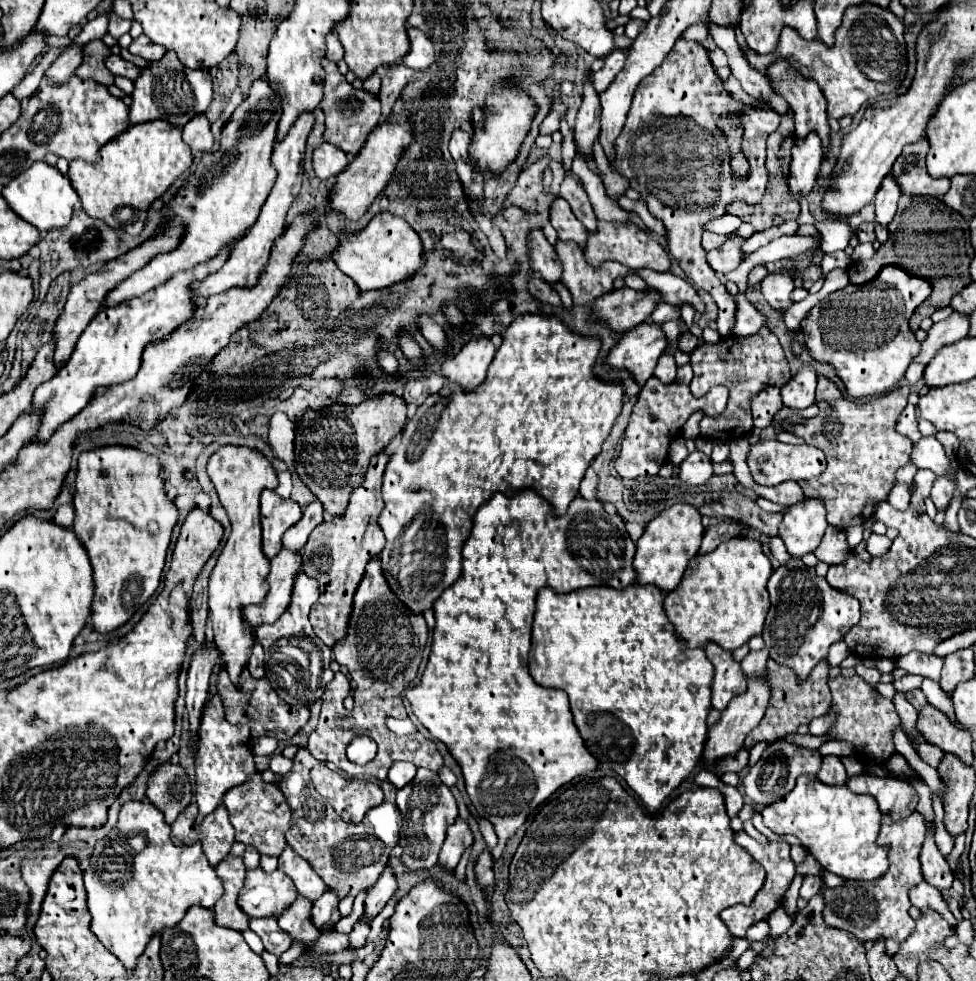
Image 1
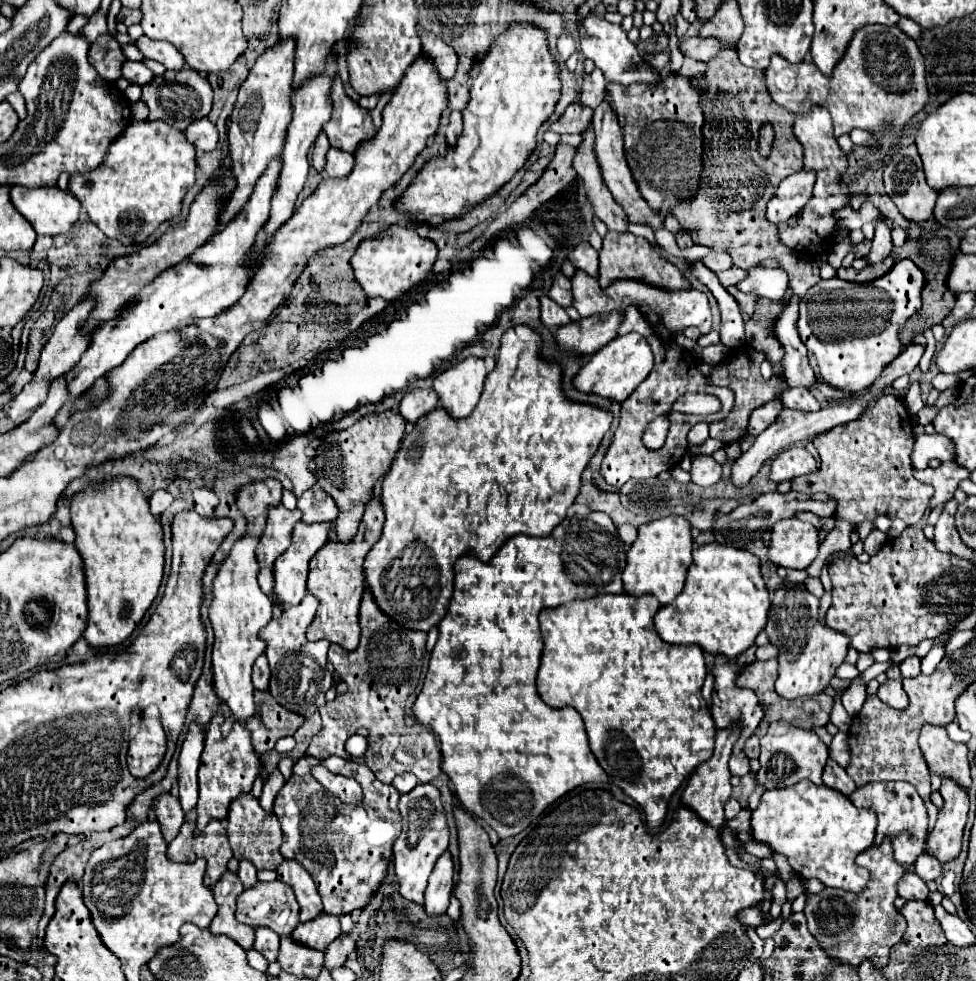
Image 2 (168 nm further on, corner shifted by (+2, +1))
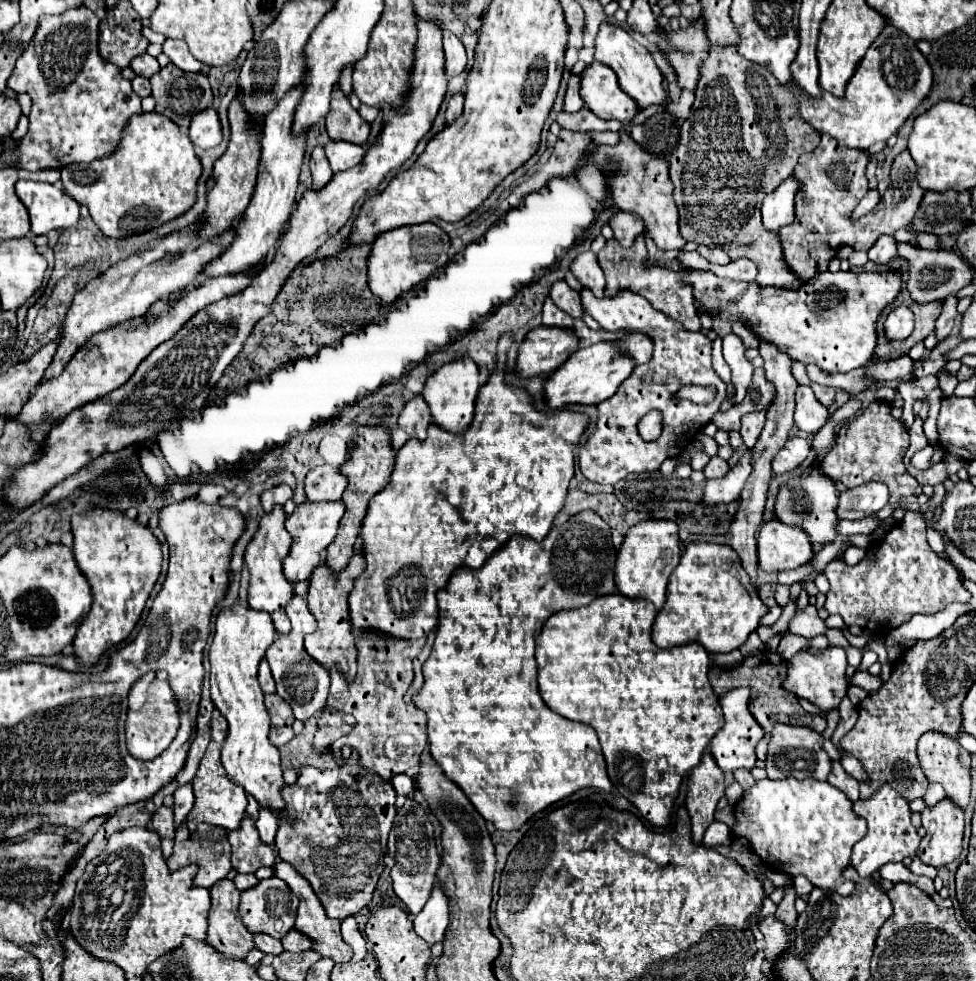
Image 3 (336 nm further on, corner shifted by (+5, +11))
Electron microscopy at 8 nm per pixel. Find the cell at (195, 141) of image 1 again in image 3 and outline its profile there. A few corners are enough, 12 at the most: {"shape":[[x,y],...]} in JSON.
{"shape":[[217,111],[193,115],[189,137],[199,149],[223,139]]}

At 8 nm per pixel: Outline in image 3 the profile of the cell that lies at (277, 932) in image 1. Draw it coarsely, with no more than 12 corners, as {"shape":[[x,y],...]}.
{"shape":[[255,933],[255,947],[263,953],[281,953],[279,939]]}

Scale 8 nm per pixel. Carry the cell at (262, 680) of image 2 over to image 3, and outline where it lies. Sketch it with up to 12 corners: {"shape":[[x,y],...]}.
{"shape":[[259,663],[259,685],[265,693],[275,693],[269,663]]}

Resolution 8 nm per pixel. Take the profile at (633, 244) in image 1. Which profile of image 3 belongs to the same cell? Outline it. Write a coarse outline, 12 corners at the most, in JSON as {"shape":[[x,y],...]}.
{"shape":[[645,237],[599,253],[605,295],[631,289],[699,331],[685,269],[645,267]]}

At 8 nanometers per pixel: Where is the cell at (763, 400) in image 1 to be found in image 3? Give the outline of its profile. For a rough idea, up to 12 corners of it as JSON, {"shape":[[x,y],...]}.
{"shape":[[755,411],[741,419],[745,447],[753,447],[765,425],[765,411]]}

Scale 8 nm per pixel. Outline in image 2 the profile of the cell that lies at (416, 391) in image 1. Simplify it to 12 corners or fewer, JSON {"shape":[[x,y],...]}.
{"shape":[[416,389],[398,411],[416,423],[438,407],[434,389]]}

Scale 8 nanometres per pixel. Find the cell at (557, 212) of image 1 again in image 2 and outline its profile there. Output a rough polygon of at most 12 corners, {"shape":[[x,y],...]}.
{"shape":[[590,243],[570,249],[574,269],[598,279],[598,253]]}

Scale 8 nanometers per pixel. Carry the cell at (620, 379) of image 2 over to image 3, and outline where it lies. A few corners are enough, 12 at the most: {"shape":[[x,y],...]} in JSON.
{"shape":[[617,341],[577,349],[545,383],[547,403],[599,405],[633,373]]}

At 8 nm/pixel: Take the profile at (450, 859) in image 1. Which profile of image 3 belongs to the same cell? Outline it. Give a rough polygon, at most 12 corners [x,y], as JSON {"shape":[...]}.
{"shape":[[435,877],[413,927],[433,945],[449,925],[449,897]]}

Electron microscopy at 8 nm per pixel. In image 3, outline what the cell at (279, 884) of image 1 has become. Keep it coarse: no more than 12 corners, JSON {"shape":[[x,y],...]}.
{"shape":[[279,877],[241,893],[251,933],[281,939],[293,929],[297,897]]}

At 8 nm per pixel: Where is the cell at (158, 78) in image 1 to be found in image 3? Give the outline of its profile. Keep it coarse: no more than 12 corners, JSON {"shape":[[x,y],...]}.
{"shape":[[163,67],[151,77],[155,113],[183,131],[213,101],[203,73]]}

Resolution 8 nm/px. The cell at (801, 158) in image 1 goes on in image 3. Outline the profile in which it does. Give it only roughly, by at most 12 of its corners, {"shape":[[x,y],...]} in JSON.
{"shape":[[789,175],[763,199],[763,223],[779,231],[793,223],[801,183]]}

